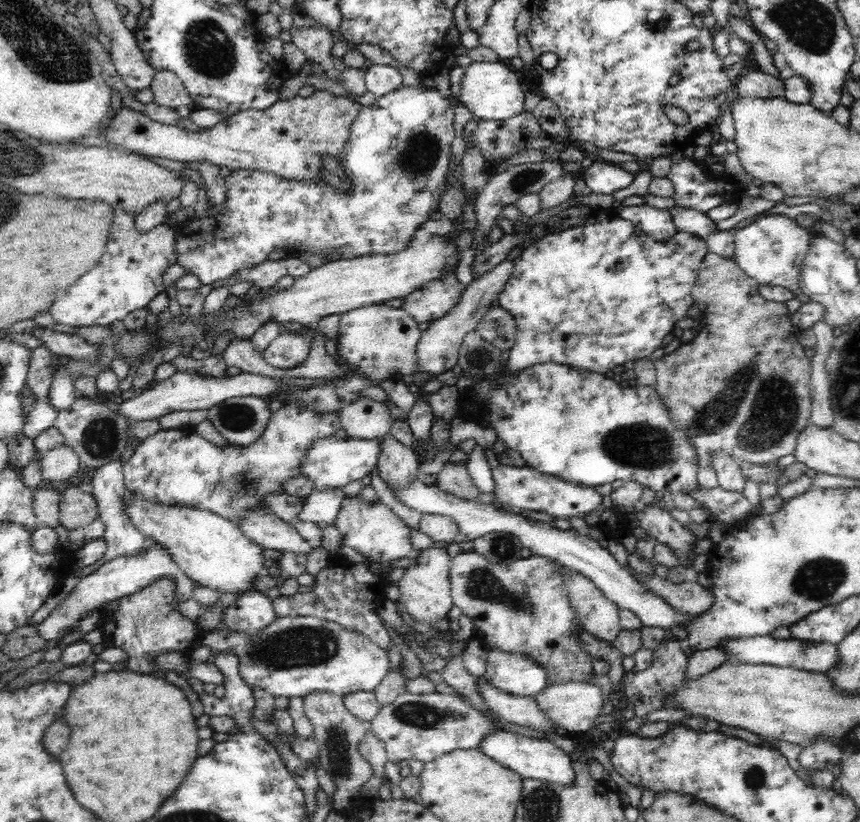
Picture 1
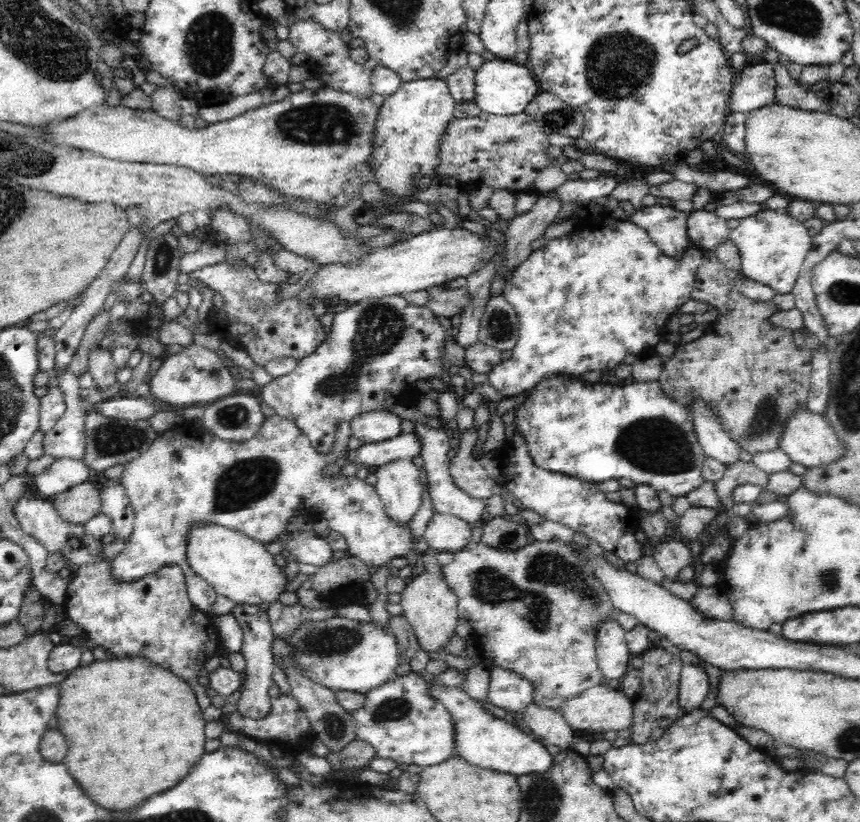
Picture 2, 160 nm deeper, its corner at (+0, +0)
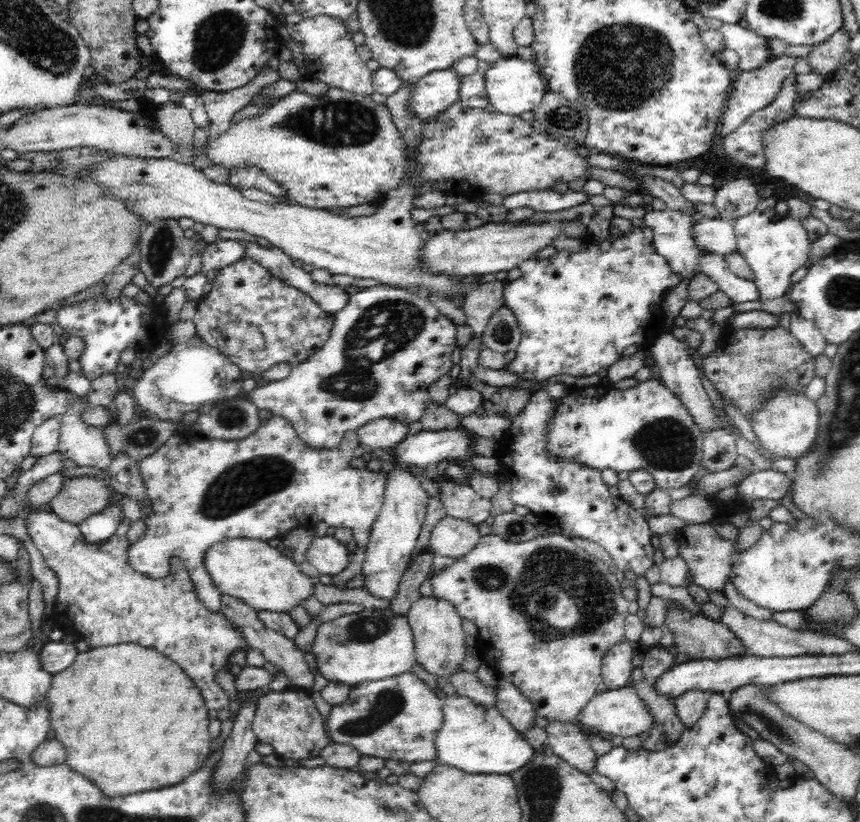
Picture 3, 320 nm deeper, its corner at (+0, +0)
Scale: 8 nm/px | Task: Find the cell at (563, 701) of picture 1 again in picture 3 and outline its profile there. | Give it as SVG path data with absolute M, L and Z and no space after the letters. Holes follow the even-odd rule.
M632 684L626 687L620 687L616 690L607 690L603 693L593 695L589 699L588 704L580 710L580 714L576 714L578 725L584 726L584 730L598 730L598 732L606 732L612 736L638 736L642 732L648 732L654 726L654 715L650 714L646 703L642 701L637 690Z

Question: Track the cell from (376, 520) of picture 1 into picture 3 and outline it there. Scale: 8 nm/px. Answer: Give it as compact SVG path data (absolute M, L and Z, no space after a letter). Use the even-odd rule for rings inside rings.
M273 415L269 419L261 421L260 426L246 438L239 441L225 441L218 439L208 439L203 437L200 440L187 440L186 436L172 435L152 454L146 458L139 460L139 468L146 484L146 495L148 495L148 511L142 511L140 518L145 521L147 526L143 537L132 543L128 548L128 564L132 569L138 573L149 576L150 578L162 578L164 574L168 574L170 570L171 561L174 558L180 558L182 564L188 569L190 578L196 587L196 597L206 605L209 610L213 612L221 611L221 590L218 589L208 573L208 569L204 566L204 552L208 550L208 546L212 546L214 542L222 542L226 538L248 538L258 539L262 541L272 540L272 538L283 538L290 530L297 527L304 527L313 529L318 522L326 522L329 524L331 531L336 527L351 528L353 538L358 547L365 549L368 540L370 540L371 528L373 522L376 520L380 509L384 502L384 486L386 482L386 475L380 472L372 472L368 469L356 469L350 466L350 460L354 458L354 449L360 444L358 433L356 431L348 431L344 433L343 439L335 449L316 449L307 445L300 437L292 423L280 416Z

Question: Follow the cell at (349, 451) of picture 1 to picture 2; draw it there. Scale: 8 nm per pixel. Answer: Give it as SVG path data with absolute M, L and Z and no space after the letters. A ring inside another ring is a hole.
M400 433L384 442L368 442L355 450L348 450L344 459L354 463L357 468L382 467L386 462L400 458L414 460L414 456L421 455L420 450L422 441L416 433Z

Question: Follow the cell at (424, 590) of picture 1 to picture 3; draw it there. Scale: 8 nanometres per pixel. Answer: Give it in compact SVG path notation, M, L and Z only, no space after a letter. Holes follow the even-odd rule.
M423 597L412 602L407 613L408 624L412 627L415 657L426 672L435 678L448 678L454 672L463 670L462 662L466 658L465 632L463 619L458 615L456 607L442 598Z

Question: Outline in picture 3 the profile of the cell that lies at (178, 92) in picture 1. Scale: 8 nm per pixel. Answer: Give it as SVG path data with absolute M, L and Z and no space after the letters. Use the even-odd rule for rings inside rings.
M168 100L158 106L156 112L162 134L175 142L179 149L175 150L175 157L171 159L180 164L192 164L192 146L194 146L195 122L191 112L180 102L176 104Z

